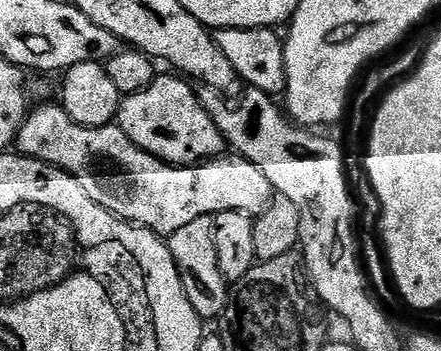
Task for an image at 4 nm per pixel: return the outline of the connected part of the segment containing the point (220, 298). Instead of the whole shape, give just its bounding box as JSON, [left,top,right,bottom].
[168,217,231,319]

